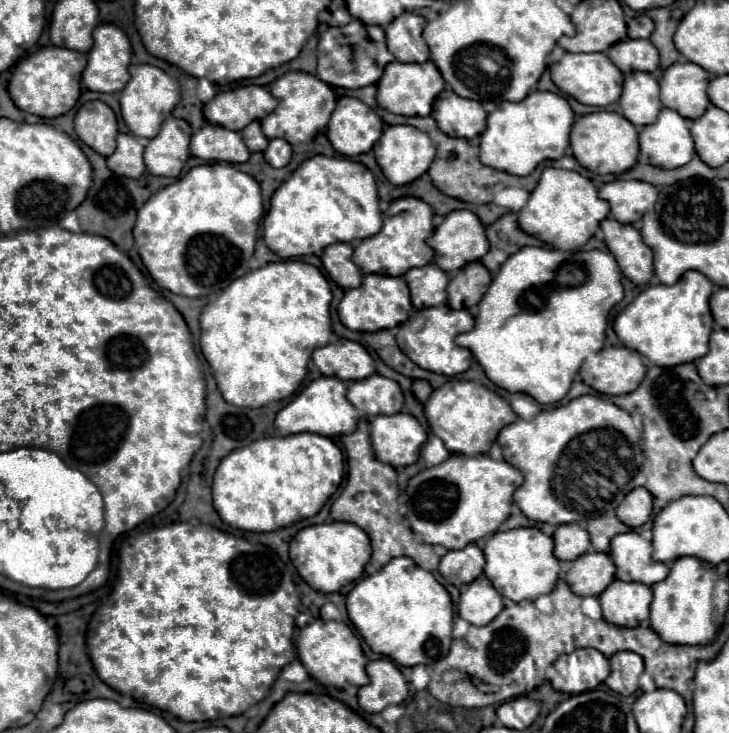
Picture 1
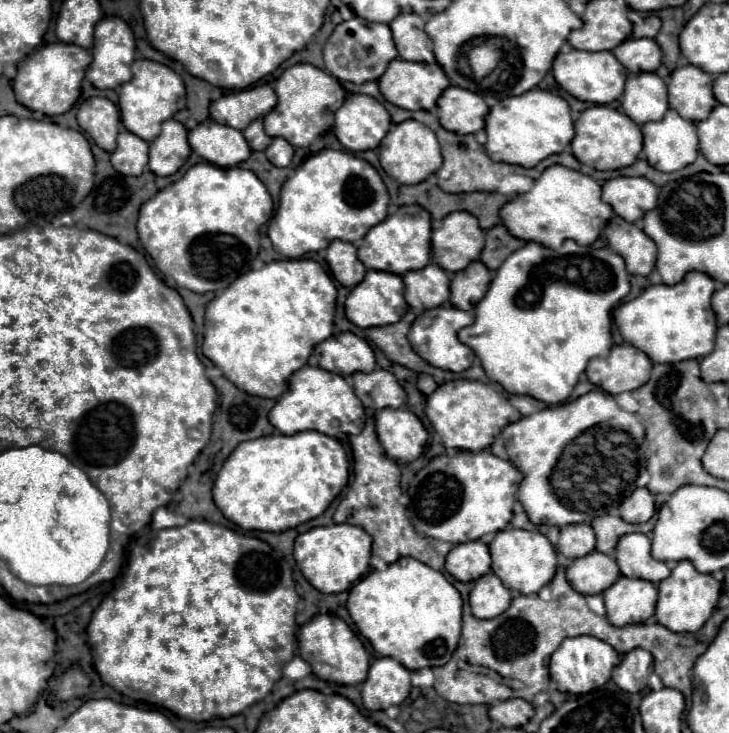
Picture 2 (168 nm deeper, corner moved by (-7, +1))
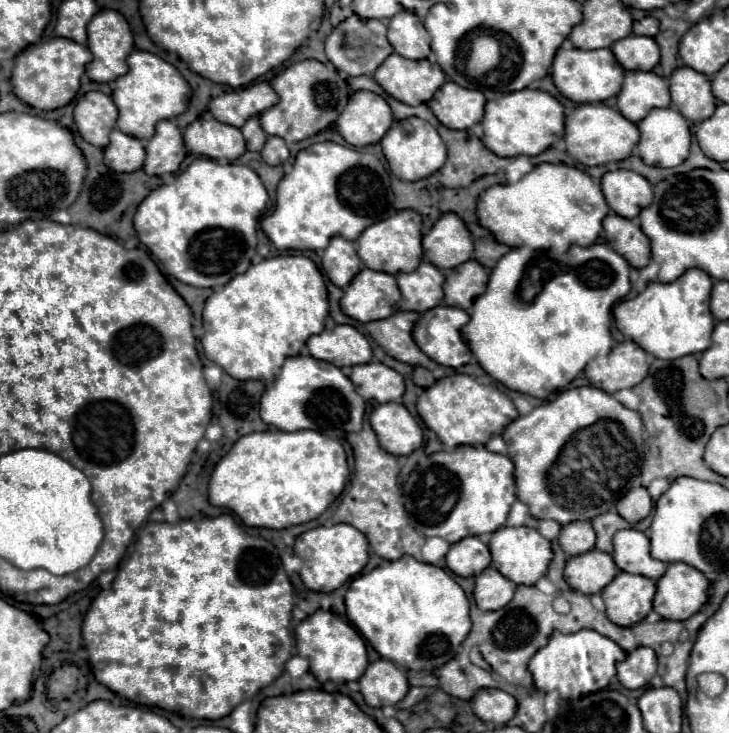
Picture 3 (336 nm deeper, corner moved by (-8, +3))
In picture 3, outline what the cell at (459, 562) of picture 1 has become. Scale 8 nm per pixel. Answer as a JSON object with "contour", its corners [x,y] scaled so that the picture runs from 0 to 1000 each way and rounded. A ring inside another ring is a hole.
{"contour":[[[639,733],[631,741],[617,744],[612,754],[612,774],[631,787],[658,784],[672,771],[672,752],[656,733]]]}

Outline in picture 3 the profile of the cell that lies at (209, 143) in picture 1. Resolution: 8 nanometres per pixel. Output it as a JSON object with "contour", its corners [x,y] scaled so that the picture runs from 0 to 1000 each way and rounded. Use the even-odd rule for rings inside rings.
{"contour":[[[274,160],[261,168],[252,179],[252,195],[266,211],[283,211],[296,220],[321,220],[337,209],[332,179],[291,160]]]}

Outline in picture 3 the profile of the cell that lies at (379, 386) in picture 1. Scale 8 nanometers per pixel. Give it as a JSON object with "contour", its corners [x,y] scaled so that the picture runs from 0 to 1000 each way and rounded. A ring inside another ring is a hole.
{"contour":[[[521,492],[483,501],[480,517],[488,536],[494,536],[502,547],[535,550],[549,547],[554,539],[554,514]]]}

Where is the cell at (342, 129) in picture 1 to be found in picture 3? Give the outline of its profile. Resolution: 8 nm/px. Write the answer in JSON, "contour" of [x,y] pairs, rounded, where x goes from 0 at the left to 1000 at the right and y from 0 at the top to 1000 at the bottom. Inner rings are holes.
{"contour":[[[488,124],[466,154],[466,162],[461,162],[464,181],[486,201],[519,195],[535,171],[535,143],[527,138],[527,132],[508,124]]]}

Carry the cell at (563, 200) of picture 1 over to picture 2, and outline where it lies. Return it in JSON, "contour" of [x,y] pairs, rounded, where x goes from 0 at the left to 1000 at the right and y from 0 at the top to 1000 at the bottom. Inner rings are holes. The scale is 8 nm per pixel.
{"contour":[[[772,225],[750,228],[742,241],[731,247],[731,255],[723,263],[709,266],[684,285],[687,304],[695,307],[695,315],[704,323],[734,329],[759,342],[767,340],[775,326],[786,326],[794,334],[811,334],[838,293],[838,280],[824,274],[824,252],[808,239],[778,231]]]}

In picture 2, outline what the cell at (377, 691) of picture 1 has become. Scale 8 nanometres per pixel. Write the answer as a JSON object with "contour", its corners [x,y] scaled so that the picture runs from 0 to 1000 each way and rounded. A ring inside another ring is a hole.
{"contour":[[[517,896],[501,932],[495,935],[498,962],[506,970],[534,967],[536,962],[550,962],[564,943],[561,915],[539,896]]]}

